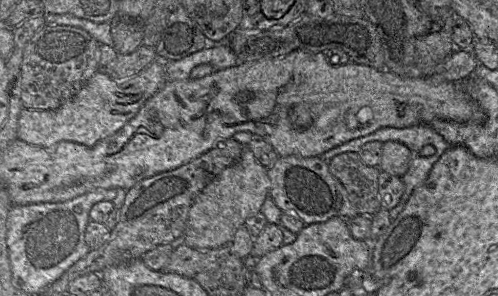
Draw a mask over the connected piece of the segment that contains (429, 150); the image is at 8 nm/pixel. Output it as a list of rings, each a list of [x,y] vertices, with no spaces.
[[[419,124],[407,128],[395,128],[395,127],[384,127],[381,128],[374,133],[360,137],[351,141],[348,141],[340,146],[332,148],[327,152],[323,153],[321,156],[322,160],[329,162],[333,157],[345,153],[345,152],[359,152],[363,145],[371,141],[380,141],[380,142],[387,142],[387,141],[397,141],[400,143],[405,144],[411,151],[411,163],[409,166],[408,171],[402,177],[405,190],[401,197],[400,202],[396,207],[389,210],[390,217],[394,221],[400,213],[404,210],[409,198],[411,197],[414,190],[420,186],[427,178],[428,175],[433,168],[434,164],[439,160],[439,158],[449,149],[450,145],[447,141],[437,133],[430,125],[426,124]]]

